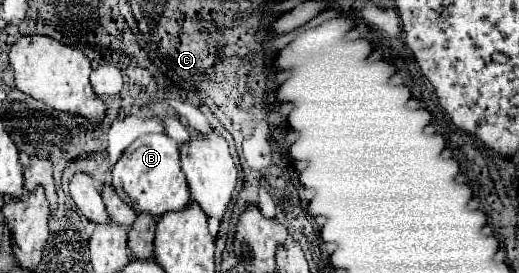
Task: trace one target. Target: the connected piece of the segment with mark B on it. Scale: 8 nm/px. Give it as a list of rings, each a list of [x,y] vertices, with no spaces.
[[[148,133],[138,137],[114,165],[112,185],[118,195],[136,209],[136,213],[148,211],[154,217],[160,217],[166,211],[180,211],[190,203],[186,177],[180,169],[178,143],[166,133]]]

